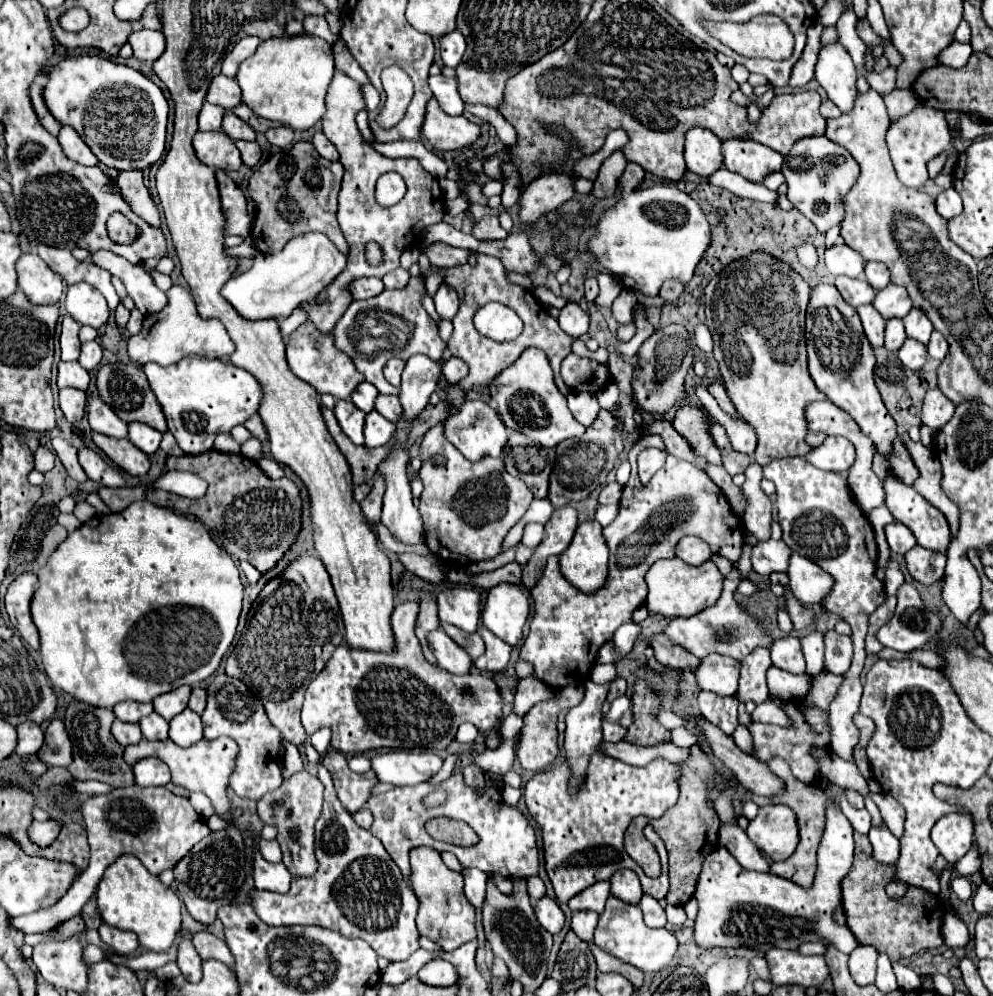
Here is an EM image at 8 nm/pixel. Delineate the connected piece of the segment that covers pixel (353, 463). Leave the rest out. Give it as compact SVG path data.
M321 405L323 411L323 419L327 423L327 429L331 433L331 437L335 439L337 447L341 449L341 453L345 455L351 473L353 473L353 483L361 485L373 479L373 475L377 473L377 465L381 463L381 459L387 457L389 453L389 445L387 447L377 447L377 449L367 449L367 447L357 447L349 441L349 437L345 437L345 433L341 431L333 411L329 411L325 405Z

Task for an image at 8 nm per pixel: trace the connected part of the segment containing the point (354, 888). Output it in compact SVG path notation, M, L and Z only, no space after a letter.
M319 765L317 777L325 787L323 813L315 825L317 873L313 877L293 879L285 895L253 889L251 905L267 925L317 925L333 929L345 937L367 941L379 957L405 961L419 949L419 931L415 927L419 901L383 843L371 831L361 829L341 805L331 775L323 765Z

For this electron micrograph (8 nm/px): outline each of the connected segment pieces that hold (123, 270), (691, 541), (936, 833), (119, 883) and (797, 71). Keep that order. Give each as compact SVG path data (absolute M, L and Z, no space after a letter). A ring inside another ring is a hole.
M97 251L93 255L93 263L97 263L99 267L107 269L111 275L123 281L129 297L135 301L137 309L143 315L157 313L167 305L167 295L157 289L151 275L141 265L133 265L111 251Z
M683 537L677 545L677 557L683 559L689 565L703 565L705 561L711 559L711 549L705 541L697 539L697 537Z
M951 813L941 817L931 831L931 839L939 853L949 861L957 863L969 849L971 849L971 835L973 835L973 825L971 825L969 815L959 815Z
M121 855L117 857L107 869L105 875L97 887L97 905L101 911L101 917L105 923L101 923L99 927L99 935L103 939L103 943L107 943L115 953L121 955L129 955L133 953L139 945L147 951L167 951L175 937L177 931L181 929L181 899L177 897L177 893L163 885L159 881L159 877L151 875L143 863L135 857L135 855ZM107 923L123 923L123 925L107 925ZM139 937L139 943L137 943Z
M815 23L813 27L809 27L807 45L805 45L805 51L803 51L801 59L797 61L797 65L793 65L793 73L789 77L789 87L803 87L803 85L807 85L813 79L817 53L821 49L821 45L819 45L821 31L823 31L821 23Z

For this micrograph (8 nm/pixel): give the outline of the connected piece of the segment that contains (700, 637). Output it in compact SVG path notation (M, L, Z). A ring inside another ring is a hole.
M725 579L723 585L723 593L717 599L717 605L711 605L709 609L693 615L693 617L677 617L673 621L669 621L665 635L683 645L687 651L691 651L697 657L707 657L709 653L719 653L719 655L727 655L733 659L743 659L745 655L749 655L755 647L767 647L771 649L773 645L773 635L767 631L767 627L763 625L761 619L749 615L733 597L733 581Z

